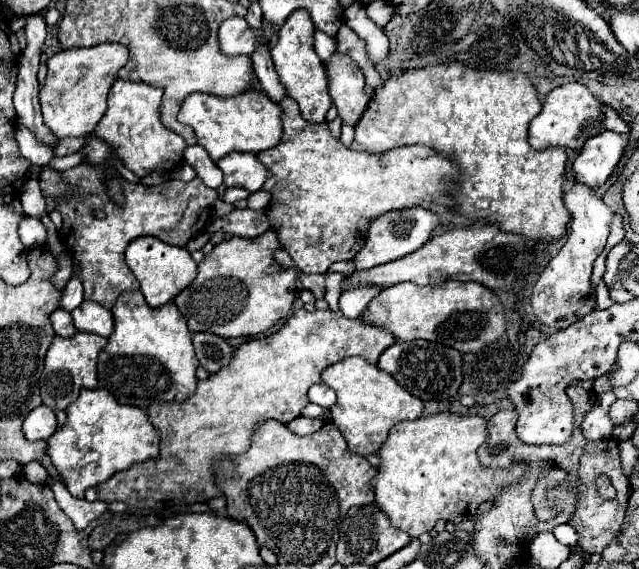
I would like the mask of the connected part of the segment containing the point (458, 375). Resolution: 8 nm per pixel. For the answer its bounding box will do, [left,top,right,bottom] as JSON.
[377,341,463,401]

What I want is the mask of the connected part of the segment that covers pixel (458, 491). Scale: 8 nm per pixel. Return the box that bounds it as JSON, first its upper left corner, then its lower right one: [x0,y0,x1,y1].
[373,413,529,537]

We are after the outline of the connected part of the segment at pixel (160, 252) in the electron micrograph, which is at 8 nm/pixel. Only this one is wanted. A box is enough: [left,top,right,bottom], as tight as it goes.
[125,237,197,309]

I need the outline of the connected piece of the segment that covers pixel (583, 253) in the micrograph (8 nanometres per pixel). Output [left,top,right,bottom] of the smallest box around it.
[531,181,615,329]

